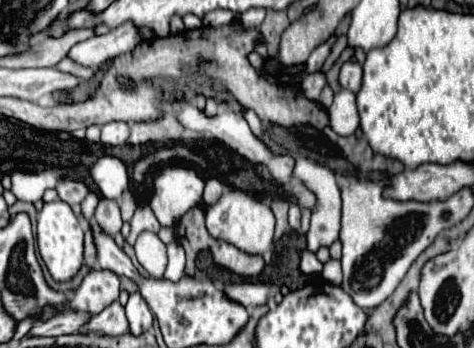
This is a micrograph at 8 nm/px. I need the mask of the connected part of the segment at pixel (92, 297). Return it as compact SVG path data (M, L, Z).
M91 271L75 291L69 309L99 313L119 297L119 277L111 271Z

